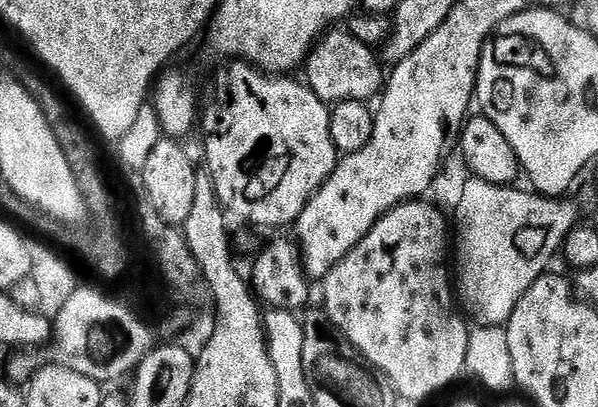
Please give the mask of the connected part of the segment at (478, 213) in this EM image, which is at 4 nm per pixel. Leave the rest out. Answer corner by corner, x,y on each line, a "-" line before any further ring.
472,176
470,180
466,181
461,192
458,204
456,206
456,230
454,229
454,259
456,258
456,292
460,297
460,304
463,311
469,316
474,316
473,320
479,327
501,327
509,320
512,310
516,308
516,303
520,302
520,298
527,293
527,291
537,282
539,277
547,273
547,268
555,256
562,249
564,238
568,236
574,227
579,225
580,208
579,206
570,201
567,197
549,197
541,196
538,193
524,189
518,190
516,186
497,185
484,182
483,179

